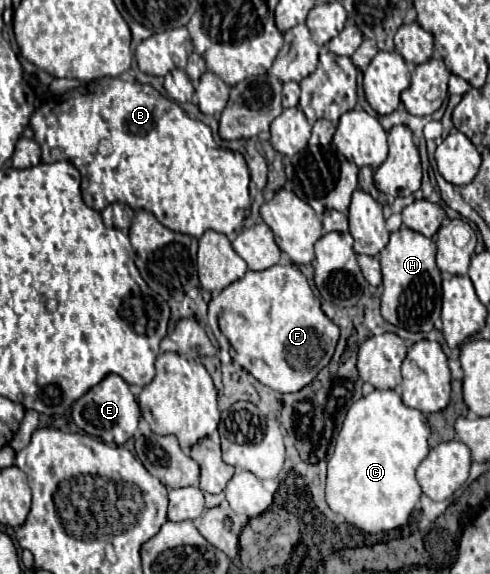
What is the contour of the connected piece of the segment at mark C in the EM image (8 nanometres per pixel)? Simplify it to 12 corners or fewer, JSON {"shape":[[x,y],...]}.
{"shape":[[375,389],[347,411],[327,503],[365,533],[421,497],[427,417]]}

